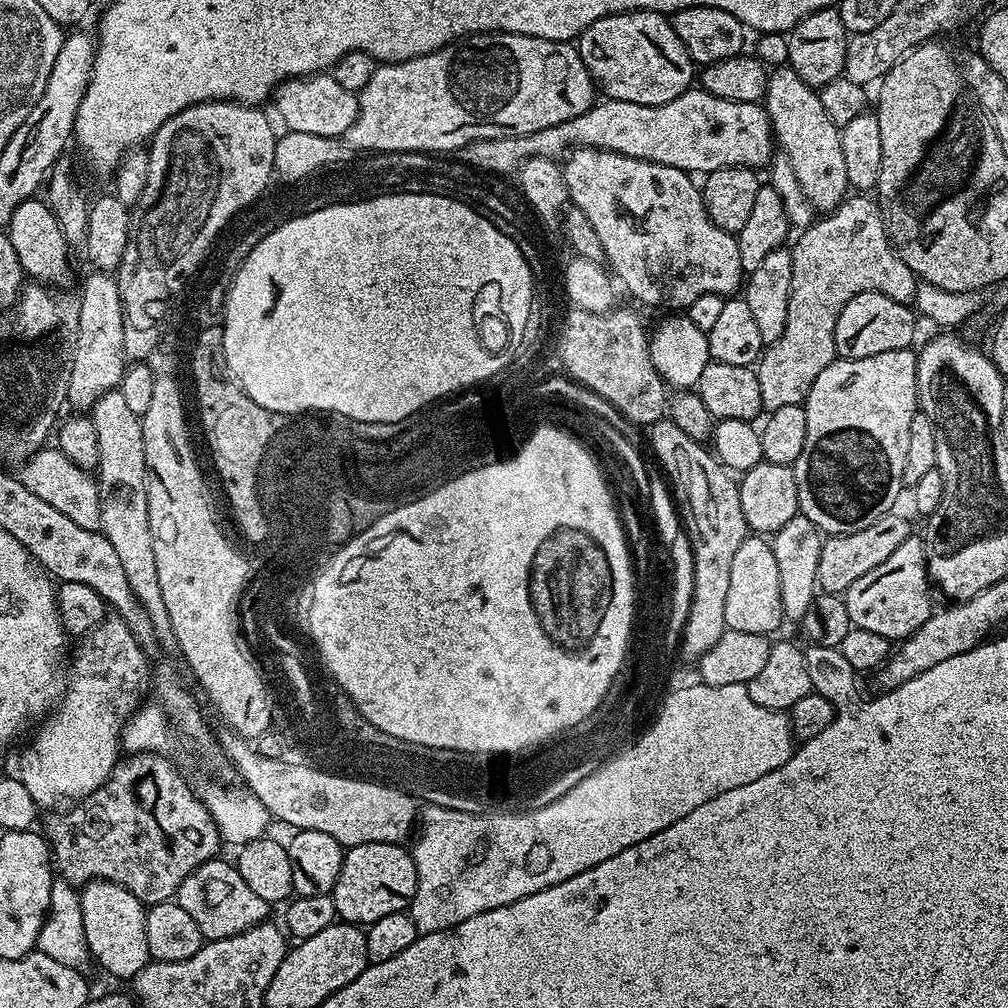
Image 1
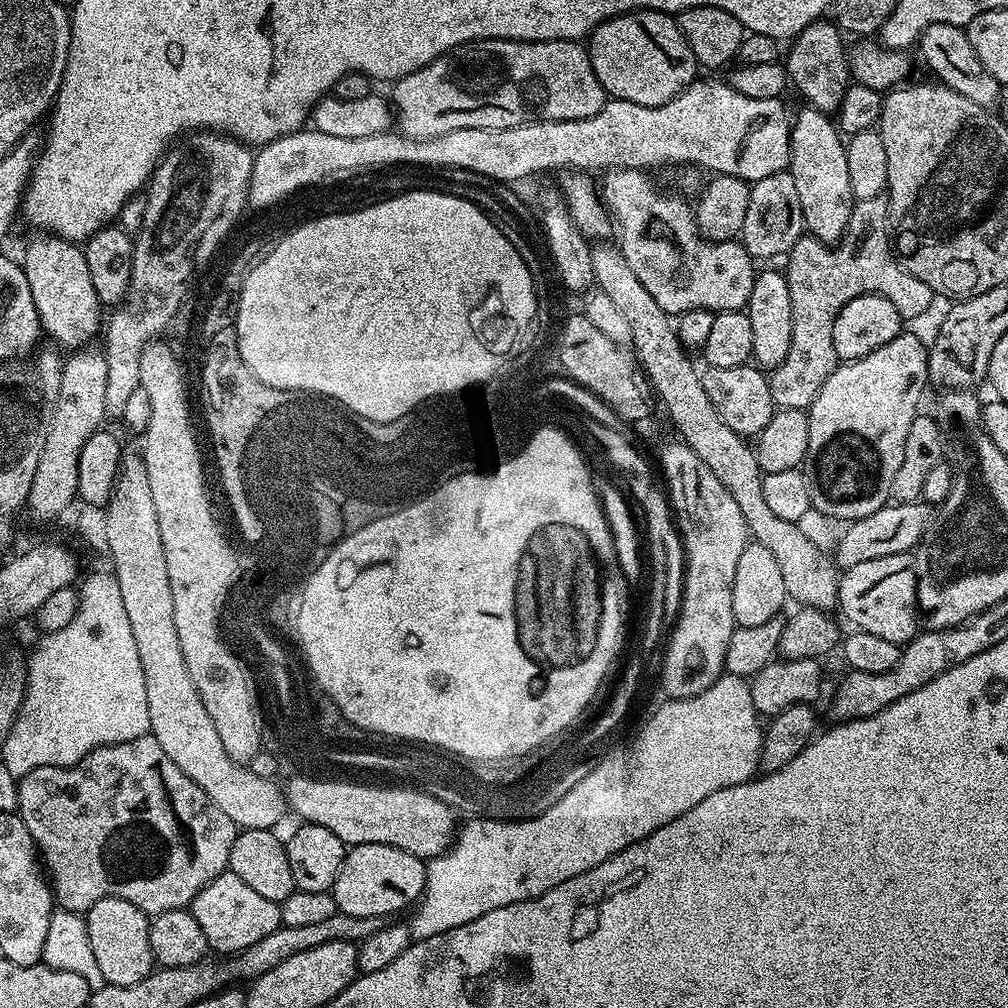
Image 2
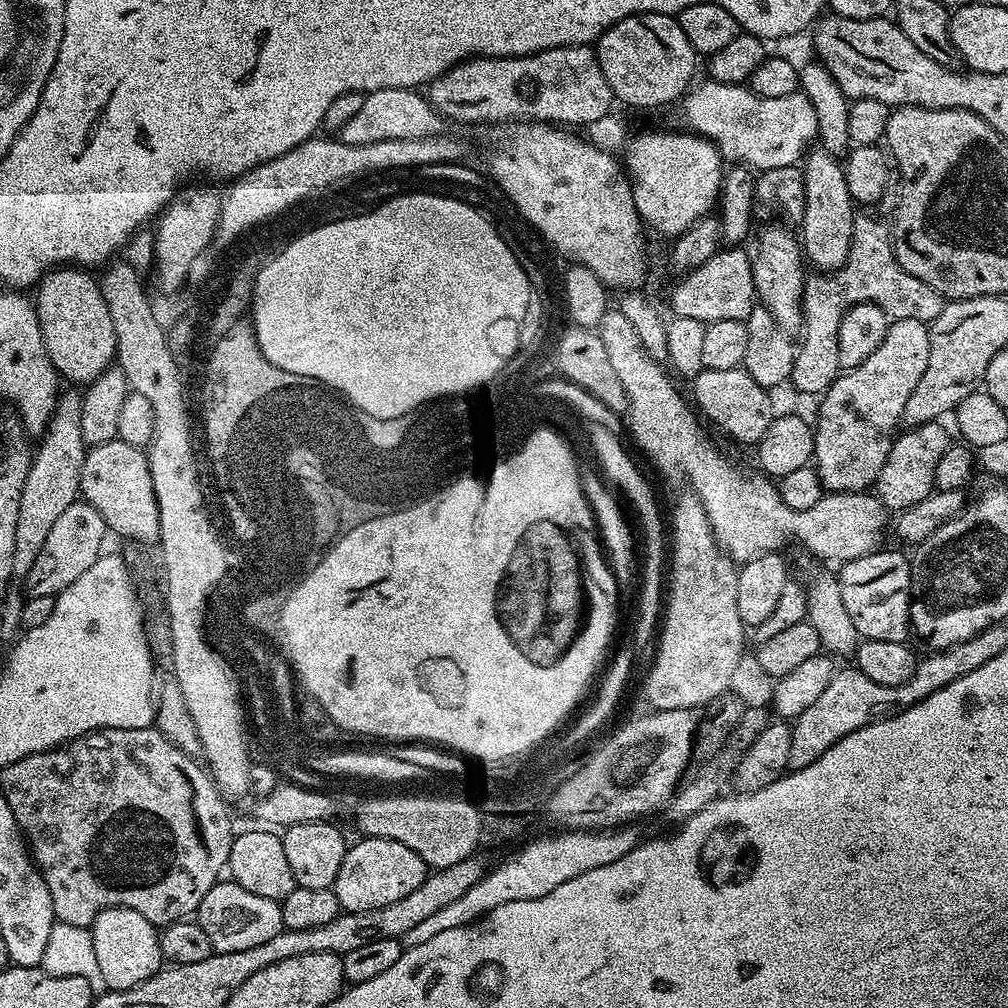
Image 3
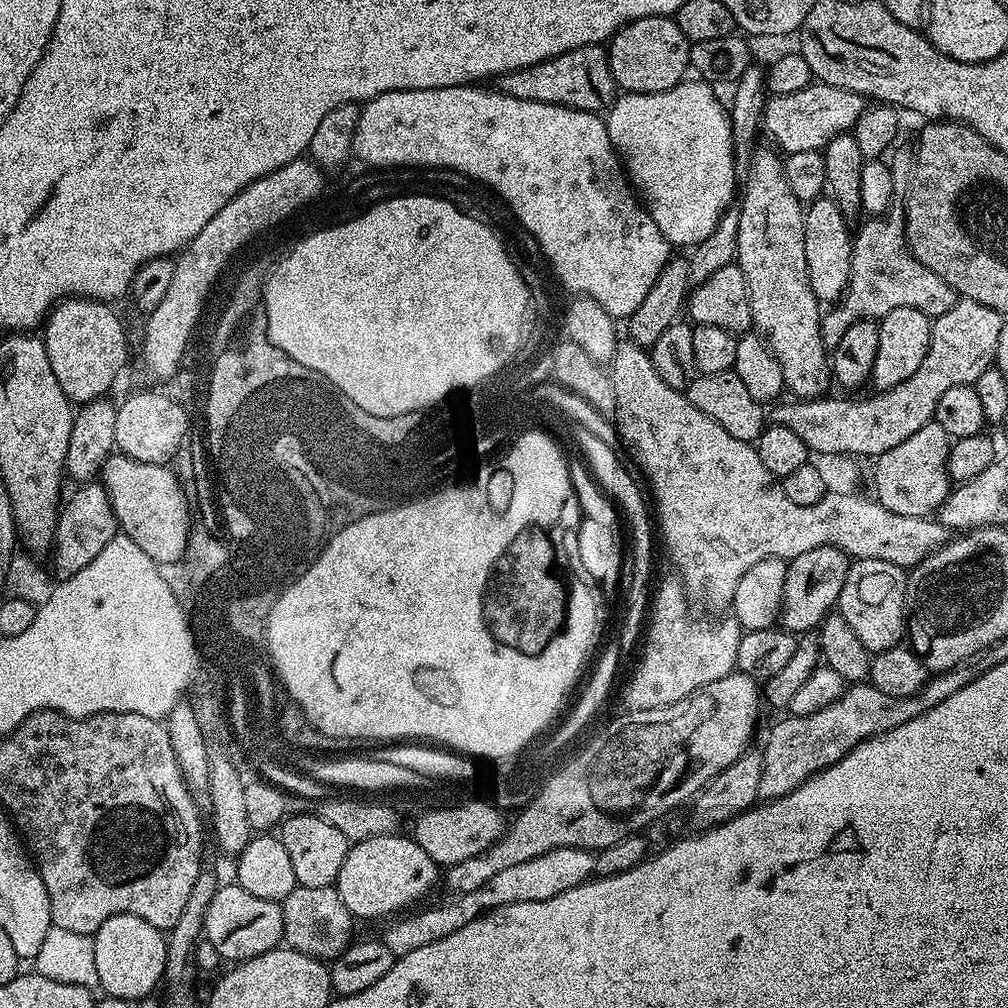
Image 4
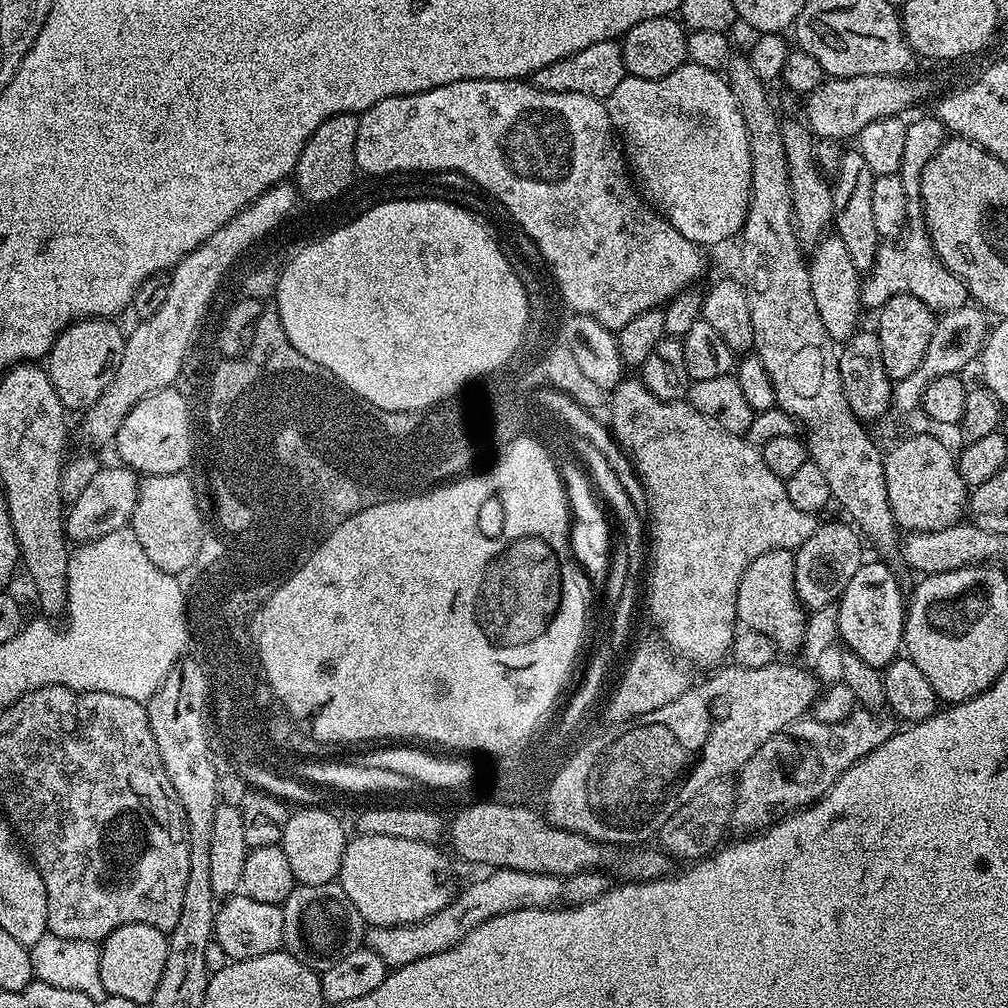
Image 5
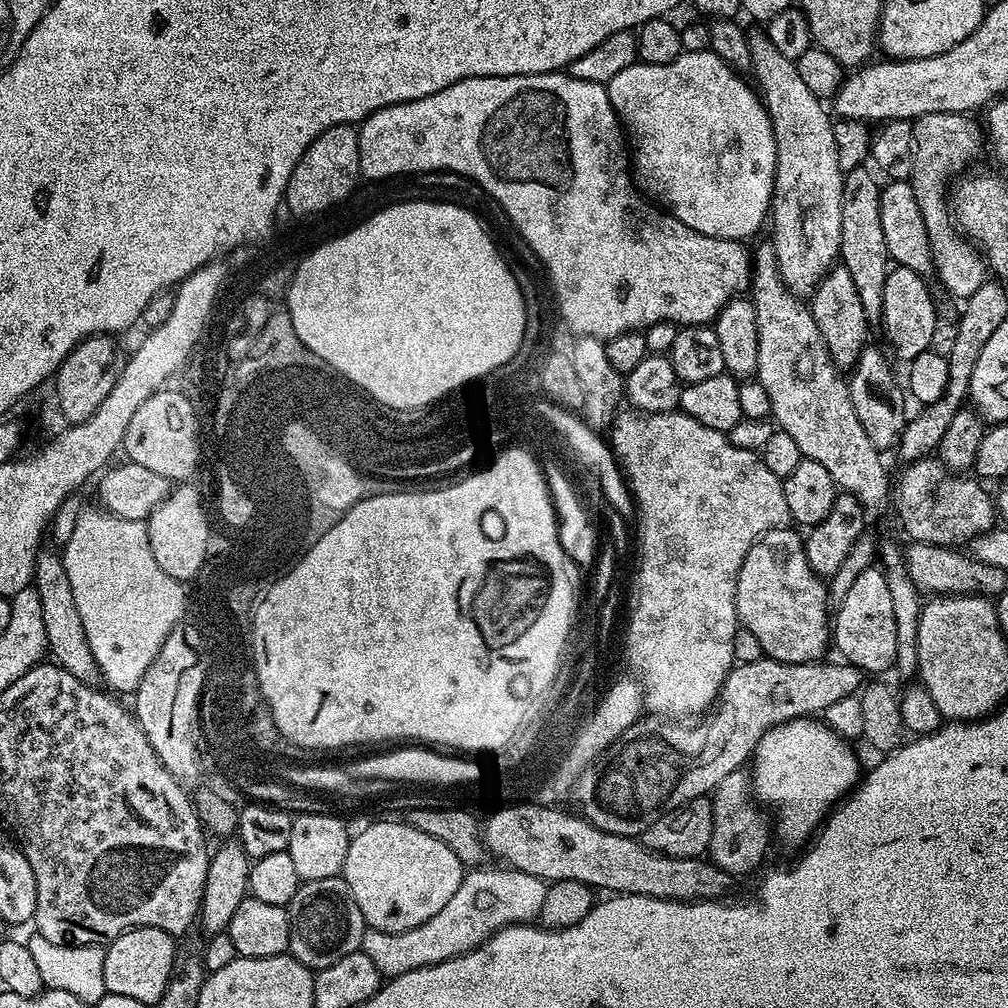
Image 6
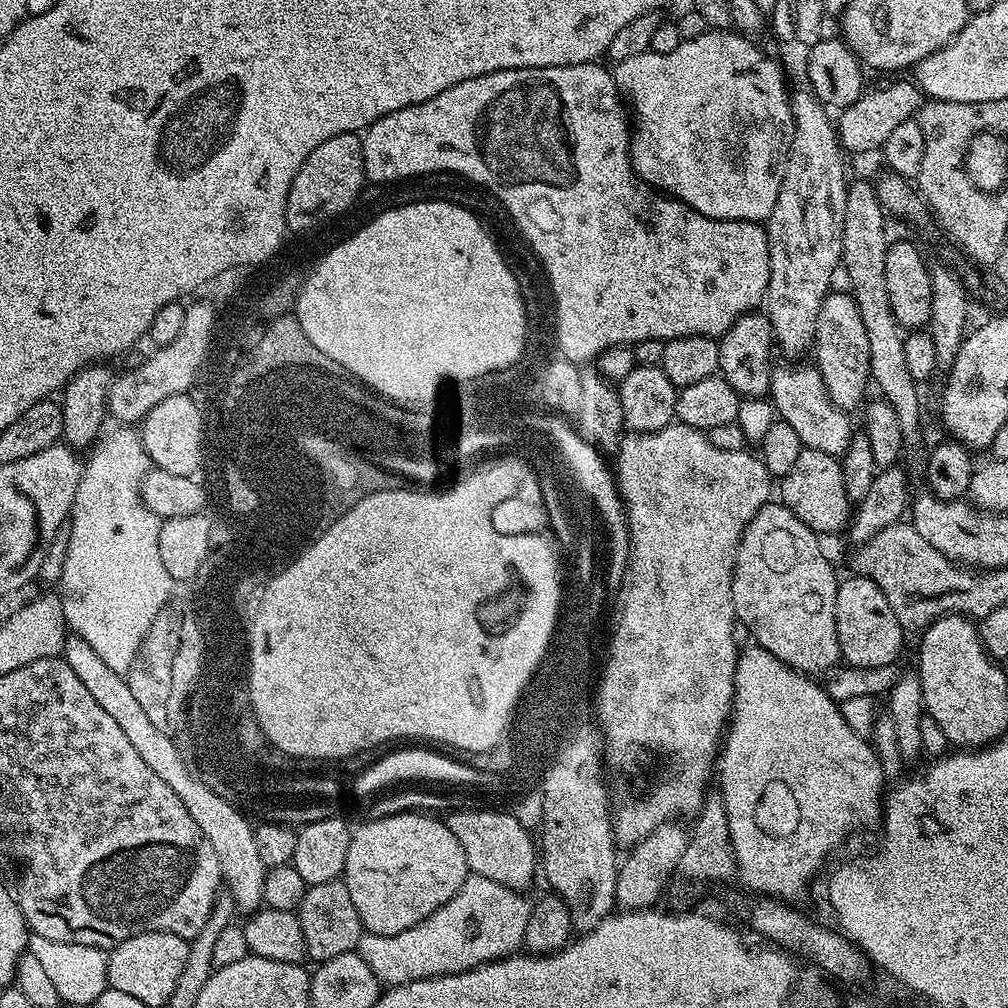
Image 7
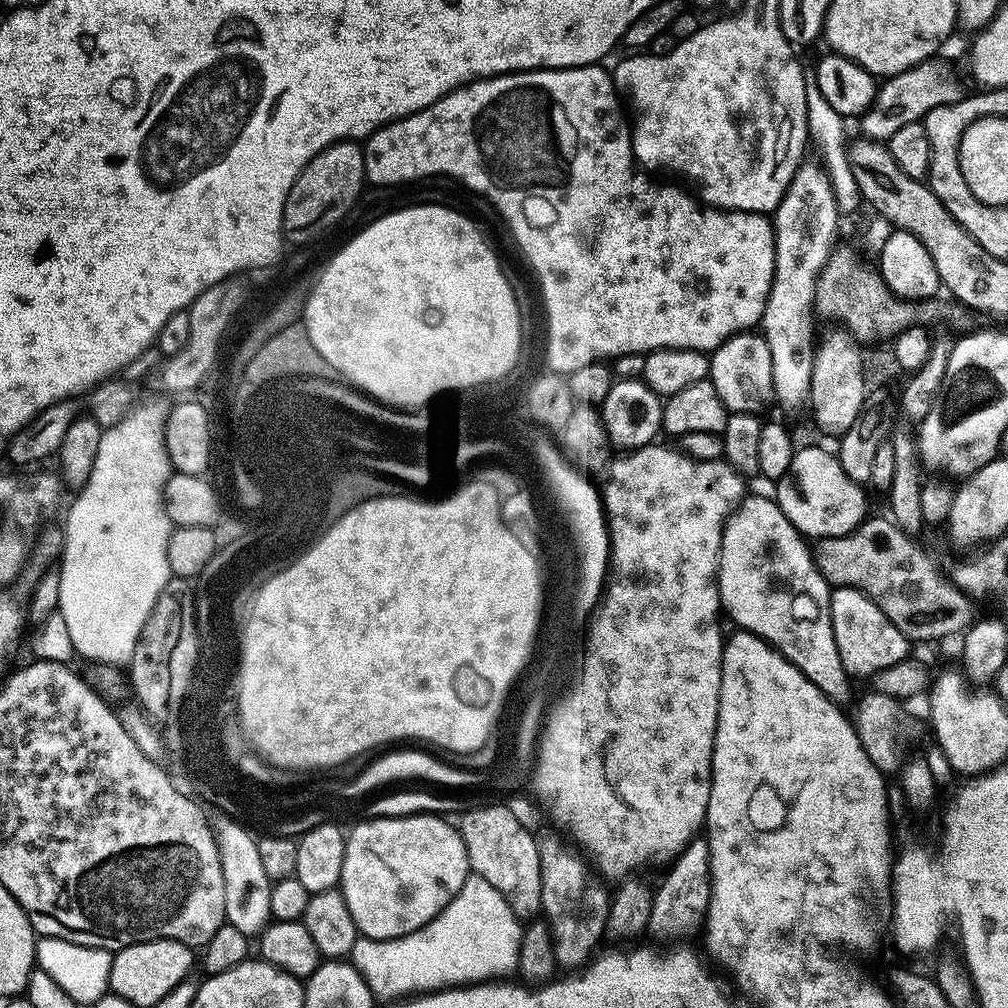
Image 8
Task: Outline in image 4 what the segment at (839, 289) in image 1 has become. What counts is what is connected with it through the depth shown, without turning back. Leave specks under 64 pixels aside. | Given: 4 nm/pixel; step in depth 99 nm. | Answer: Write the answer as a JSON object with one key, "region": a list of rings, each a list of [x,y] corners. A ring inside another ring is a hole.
{"region":[[[911,147],[899,148],[890,156],[894,174],[894,195],[890,206],[882,214],[868,218],[860,229],[855,229],[848,288],[840,297],[838,306],[829,307],[832,309],[829,312],[827,309],[821,315],[822,342],[829,350],[838,346],[844,331],[859,320],[878,322],[890,314],[890,310],[898,310],[898,306],[910,306],[910,310],[922,310],[922,314],[935,318],[946,314],[946,310],[950,310],[957,302],[958,294],[954,289],[938,278],[934,270],[922,266],[922,262],[918,262],[918,258],[908,251],[908,240],[904,236],[904,202],[911,187],[914,152]]]}

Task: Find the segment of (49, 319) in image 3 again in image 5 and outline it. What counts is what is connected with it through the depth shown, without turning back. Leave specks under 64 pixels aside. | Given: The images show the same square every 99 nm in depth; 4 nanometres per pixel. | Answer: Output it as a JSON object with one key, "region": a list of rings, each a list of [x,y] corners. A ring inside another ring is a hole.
{"region":[[[93,318],[78,320],[69,324],[60,332],[54,346],[46,357],[46,371],[62,406],[69,413],[83,413],[98,398],[102,398],[102,390],[114,382],[114,374],[118,374],[118,366],[122,366],[122,350],[126,339],[125,329],[116,325],[112,318]]]}

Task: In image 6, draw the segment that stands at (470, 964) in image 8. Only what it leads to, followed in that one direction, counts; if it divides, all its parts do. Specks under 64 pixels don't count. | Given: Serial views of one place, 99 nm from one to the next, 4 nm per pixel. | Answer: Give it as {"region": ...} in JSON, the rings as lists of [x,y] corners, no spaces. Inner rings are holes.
{"region":[[[507,866],[484,867],[465,871],[458,890],[454,890],[454,898],[450,898],[434,918],[422,922],[422,926],[414,926],[414,930],[405,932],[383,932],[377,928],[365,931],[360,951],[378,966],[381,977],[401,976],[410,970],[461,956],[479,944],[485,944],[495,932],[509,928],[511,924],[527,924],[539,917],[549,887],[545,881]]]}

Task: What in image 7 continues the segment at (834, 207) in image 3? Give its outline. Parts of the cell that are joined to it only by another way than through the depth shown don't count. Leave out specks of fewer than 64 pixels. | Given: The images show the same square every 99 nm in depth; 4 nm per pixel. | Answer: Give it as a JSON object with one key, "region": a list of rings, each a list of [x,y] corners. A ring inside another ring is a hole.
{"region":[[[829,291],[821,302],[814,343],[815,354],[814,366],[820,371],[832,405],[845,410],[853,410],[852,408],[856,407],[859,409],[869,395],[867,392],[872,378],[870,341],[866,338],[866,326],[862,326],[862,314],[858,314],[856,299],[847,291]]]}

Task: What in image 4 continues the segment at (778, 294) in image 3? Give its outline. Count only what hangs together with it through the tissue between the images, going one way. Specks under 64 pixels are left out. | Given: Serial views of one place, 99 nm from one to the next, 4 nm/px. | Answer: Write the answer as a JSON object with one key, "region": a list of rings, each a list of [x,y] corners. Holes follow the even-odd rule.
{"region":[[[760,146],[753,151],[748,175],[742,180],[742,193],[738,200],[740,218],[735,263],[739,264],[742,274],[746,274],[755,331],[781,367],[785,389],[789,393],[792,391],[793,397],[815,400],[827,393],[824,391],[828,388],[828,380],[830,384],[830,350],[822,342],[822,304],[817,300],[814,290],[810,290],[810,278],[806,270],[806,208],[794,190],[790,190],[790,182],[786,182],[781,153],[775,147],[767,147]]]}

